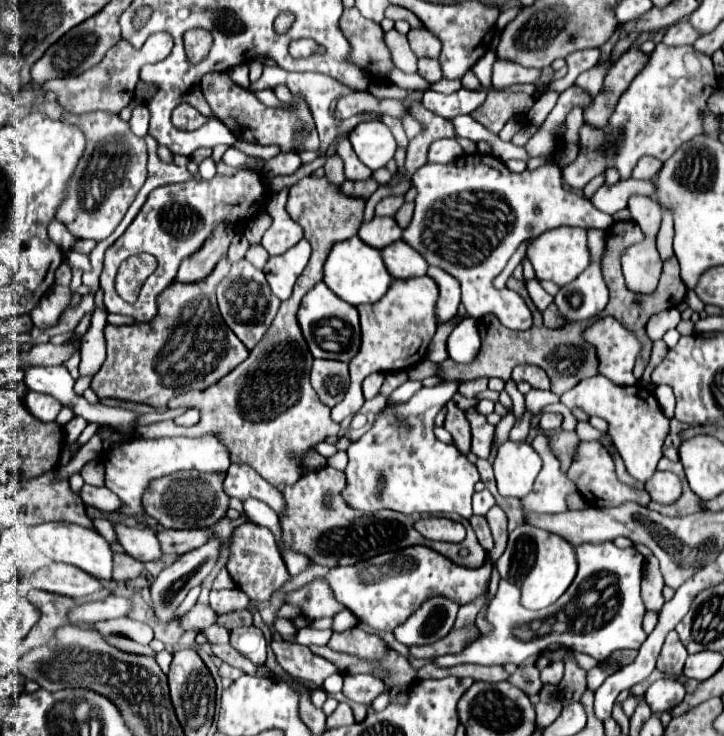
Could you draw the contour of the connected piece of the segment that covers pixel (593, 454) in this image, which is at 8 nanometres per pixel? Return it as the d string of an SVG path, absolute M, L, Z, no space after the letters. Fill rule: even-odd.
M583 441L579 443L579 449L575 453L575 459L567 471L569 479L573 479L579 487L579 493L591 507L615 507L621 505L623 501L637 501L639 505L649 505L651 497L643 495L637 489L631 489L623 485L617 475L615 475L615 465L613 459L609 457L609 451L599 443L599 441Z

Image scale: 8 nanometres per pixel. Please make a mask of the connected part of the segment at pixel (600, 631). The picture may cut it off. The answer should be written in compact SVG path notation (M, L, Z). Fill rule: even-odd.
M583 543L577 547L579 571L569 589L553 605L541 611L525 609L519 599L521 591L509 581L499 581L499 591L489 603L487 619L493 623L493 633L479 637L459 655L441 655L433 659L437 667L455 667L461 663L477 665L521 665L527 657L543 653L549 645L563 645L573 651L587 653L603 661L617 649L639 649L647 639L643 631L645 605L639 595L643 577L643 557L633 549L619 549L607 543Z

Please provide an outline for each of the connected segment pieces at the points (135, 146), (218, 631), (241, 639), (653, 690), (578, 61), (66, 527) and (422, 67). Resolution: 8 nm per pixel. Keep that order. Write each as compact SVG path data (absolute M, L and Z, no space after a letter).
M63 111L63 121L83 129L87 137L87 149L75 169L73 179L69 181L67 199L61 203L55 215L77 239L103 241L121 223L127 207L133 203L137 191L145 183L145 141L141 137L135 137L129 129L129 123L119 119L119 115L111 115L107 111L95 111L85 115Z
M217 623L207 627L207 629L203 629L201 633L207 637L207 641L211 645L229 645L229 631L225 627L217 625Z
M239 627L231 631L231 647L249 657L255 665L265 663L265 635L259 627Z
M659 679L649 685L645 691L645 701L653 709L653 713L661 713L665 709L673 709L685 697L685 687L677 679Z
M583 49L583 51L575 51L575 53L571 53L565 61L567 61L568 68L566 76L560 80L552 81L547 92L563 92L575 83L577 77L583 73L583 71L595 67L597 61L599 61L599 49Z
M43 523L29 529L35 545L53 561L75 565L97 579L111 579L113 575L113 551L111 545L95 531L71 523Z
M419 59L419 75L425 77L429 83L435 83L443 77L437 59Z

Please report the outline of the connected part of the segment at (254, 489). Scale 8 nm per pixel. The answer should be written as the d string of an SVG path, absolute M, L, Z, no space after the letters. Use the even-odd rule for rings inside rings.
M231 465L225 475L225 493L229 497L247 499L255 497L263 503L267 503L277 515L285 511L285 499L279 489L271 487L267 481L261 479L259 473L255 473L251 467L245 465Z

